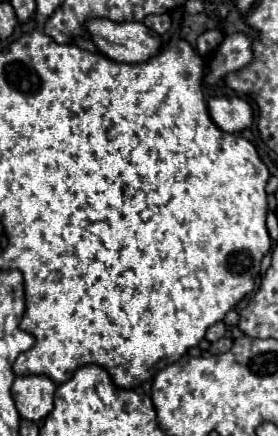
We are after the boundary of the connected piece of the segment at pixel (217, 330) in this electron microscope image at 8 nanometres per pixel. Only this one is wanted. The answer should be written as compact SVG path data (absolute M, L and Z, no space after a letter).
M219 321L219 323L215 323L215 325L211 325L211 327L207 329L207 335L205 335L205 339L213 343L213 341L221 339L221 337L225 335L225 331L227 331L227 325L225 325L223 321Z

